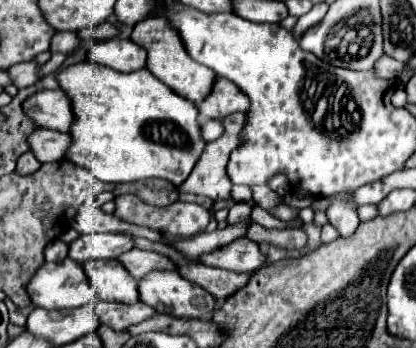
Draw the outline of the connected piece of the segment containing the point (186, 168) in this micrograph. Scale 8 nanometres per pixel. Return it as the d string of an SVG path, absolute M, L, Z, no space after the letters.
M78 62L64 68L56 82L60 90L70 96L74 108L74 128L70 128L70 148L66 156L70 162L88 168L102 182L134 182L144 178L164 178L180 186L192 172L206 142L200 136L198 110L190 100L182 100L174 90L154 78L148 68L136 72L116 72L96 62Z

